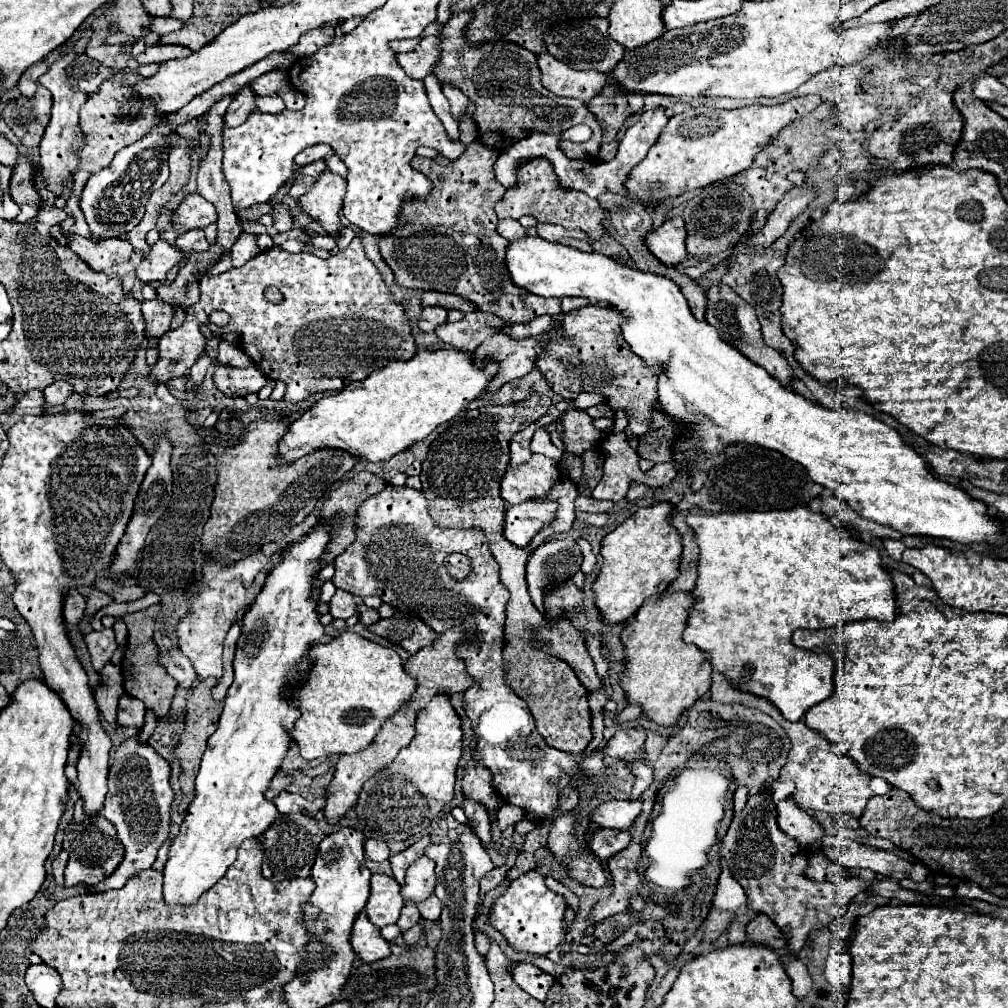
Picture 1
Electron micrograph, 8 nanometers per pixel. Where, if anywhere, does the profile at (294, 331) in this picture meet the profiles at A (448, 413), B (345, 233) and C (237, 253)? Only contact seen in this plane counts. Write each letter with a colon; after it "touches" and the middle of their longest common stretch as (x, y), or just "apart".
A: touches (379, 367)
B: touches (349, 243)
C: touches (247, 260)

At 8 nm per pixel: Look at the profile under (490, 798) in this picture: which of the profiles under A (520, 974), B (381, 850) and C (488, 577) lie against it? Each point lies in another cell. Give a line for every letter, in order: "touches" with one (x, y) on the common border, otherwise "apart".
A: apart
B: apart
C: touches (492, 777)

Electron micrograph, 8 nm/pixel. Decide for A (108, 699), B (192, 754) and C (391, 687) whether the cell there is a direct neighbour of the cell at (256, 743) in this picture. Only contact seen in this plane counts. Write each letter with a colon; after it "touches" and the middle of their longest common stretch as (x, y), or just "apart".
A: apart
B: touches (202, 755)
C: touches (296, 689)

